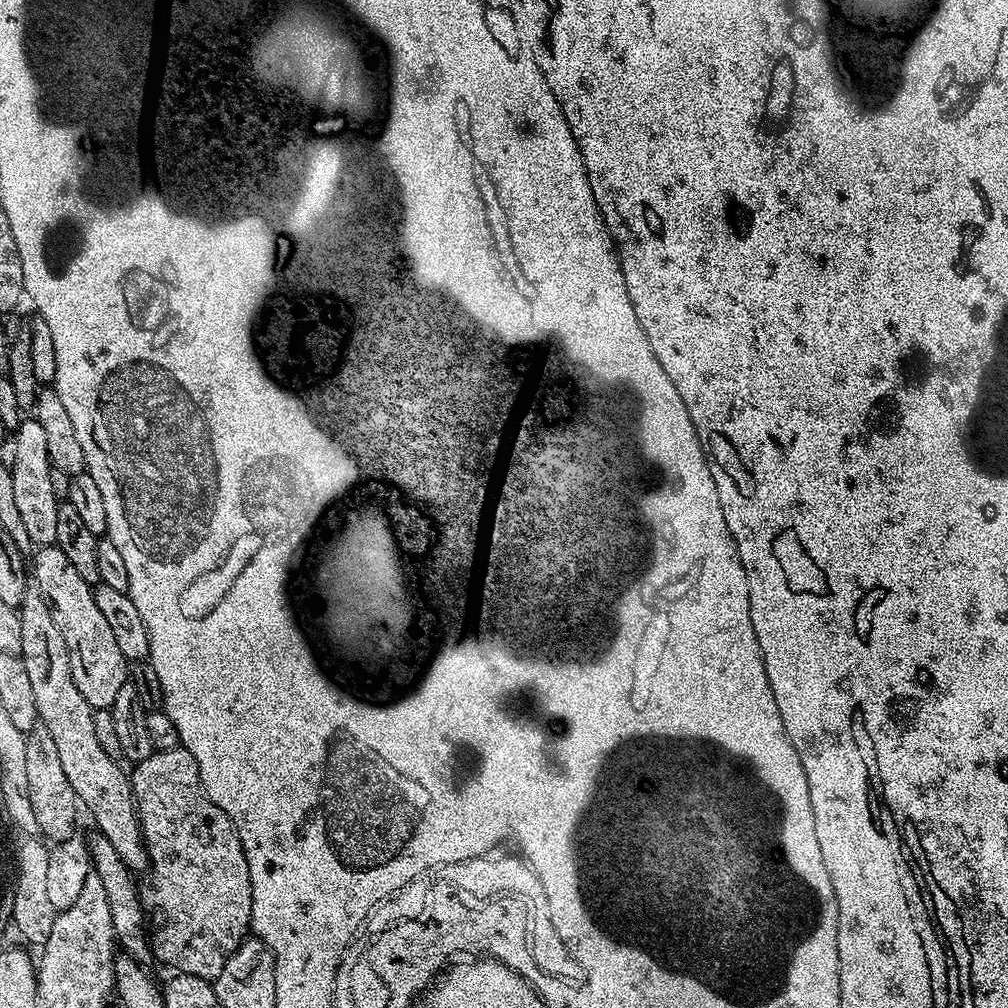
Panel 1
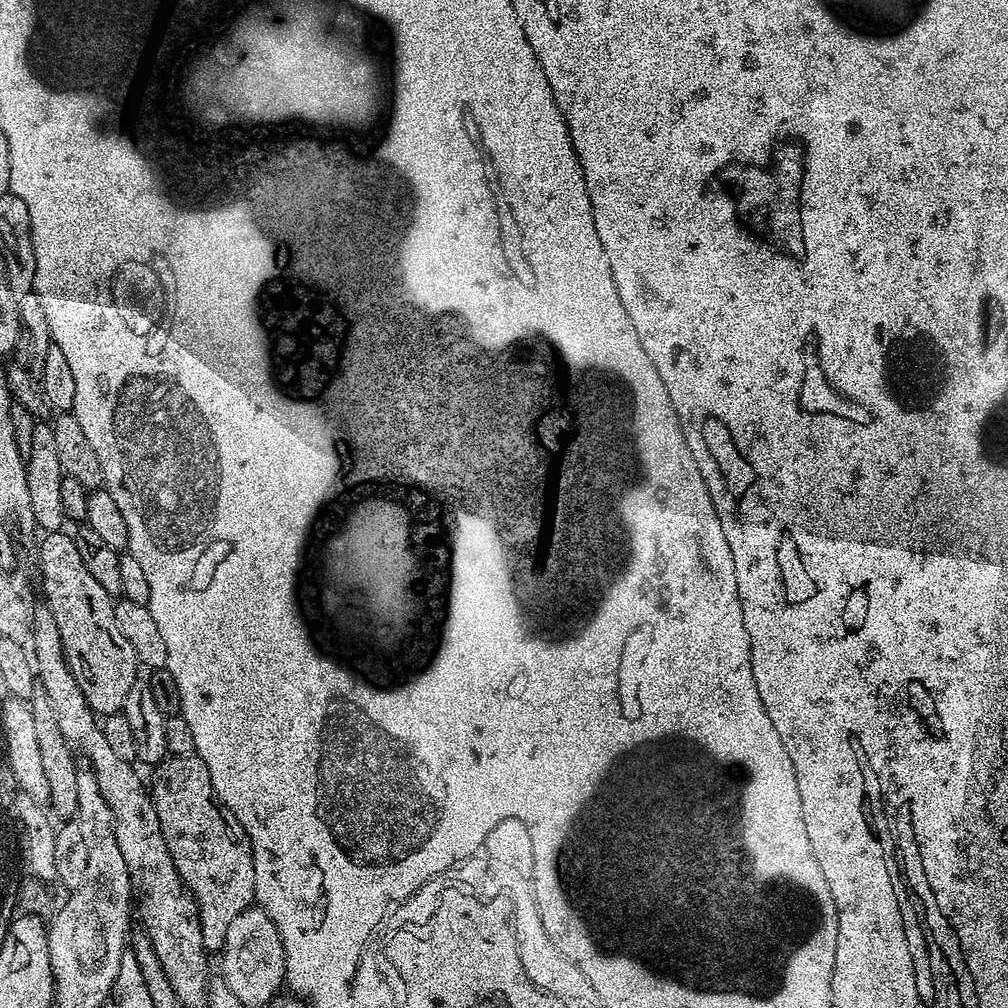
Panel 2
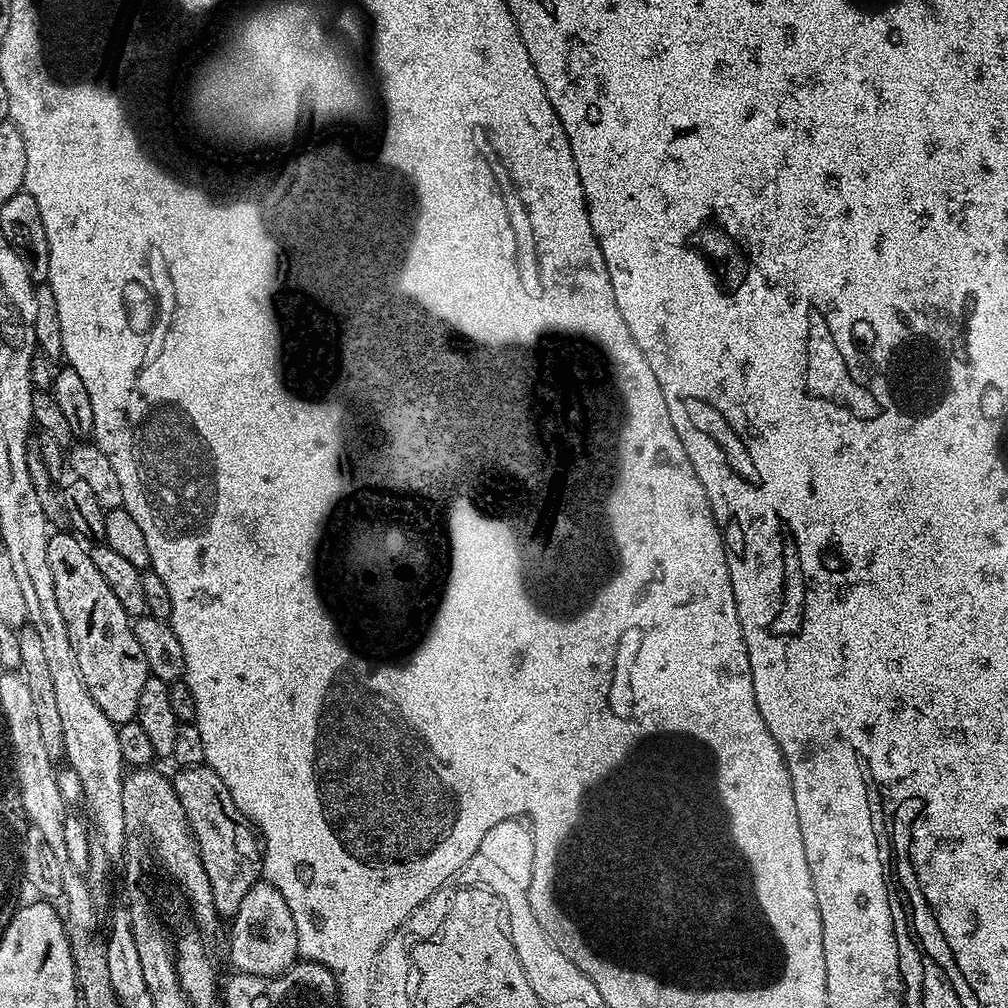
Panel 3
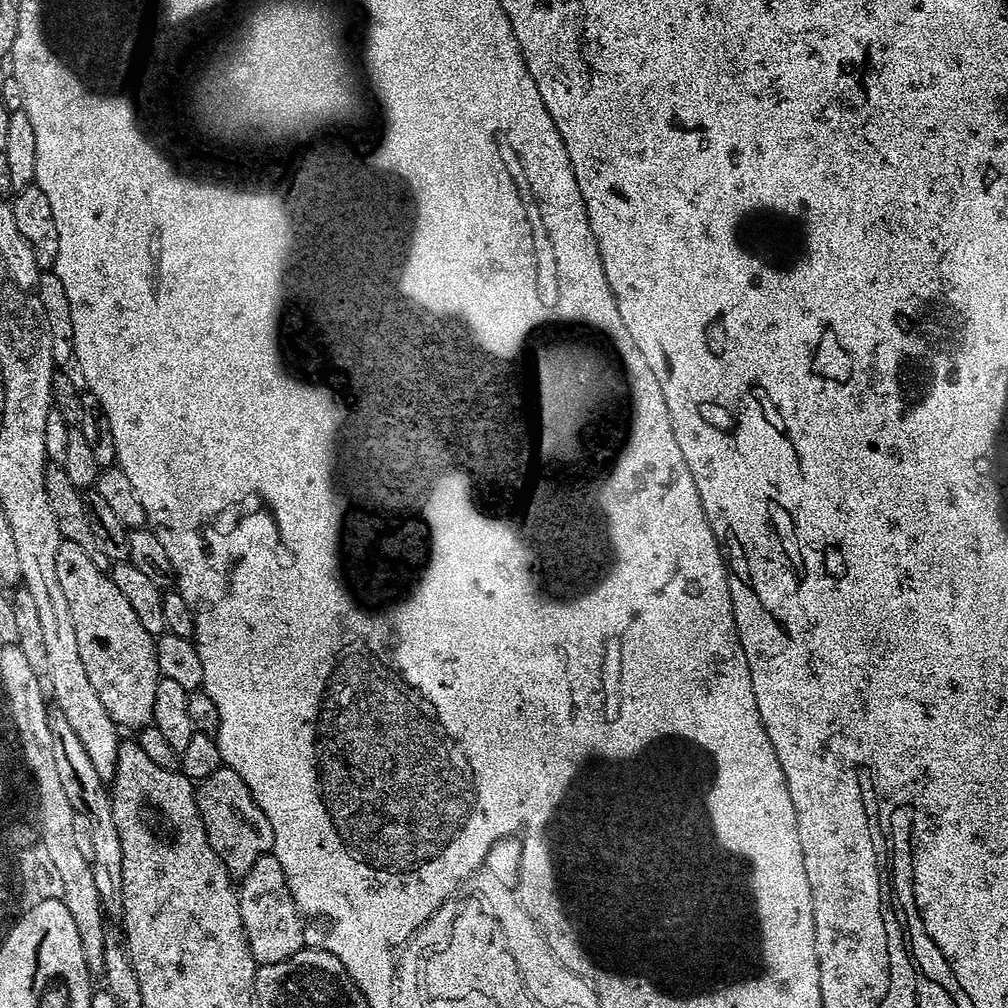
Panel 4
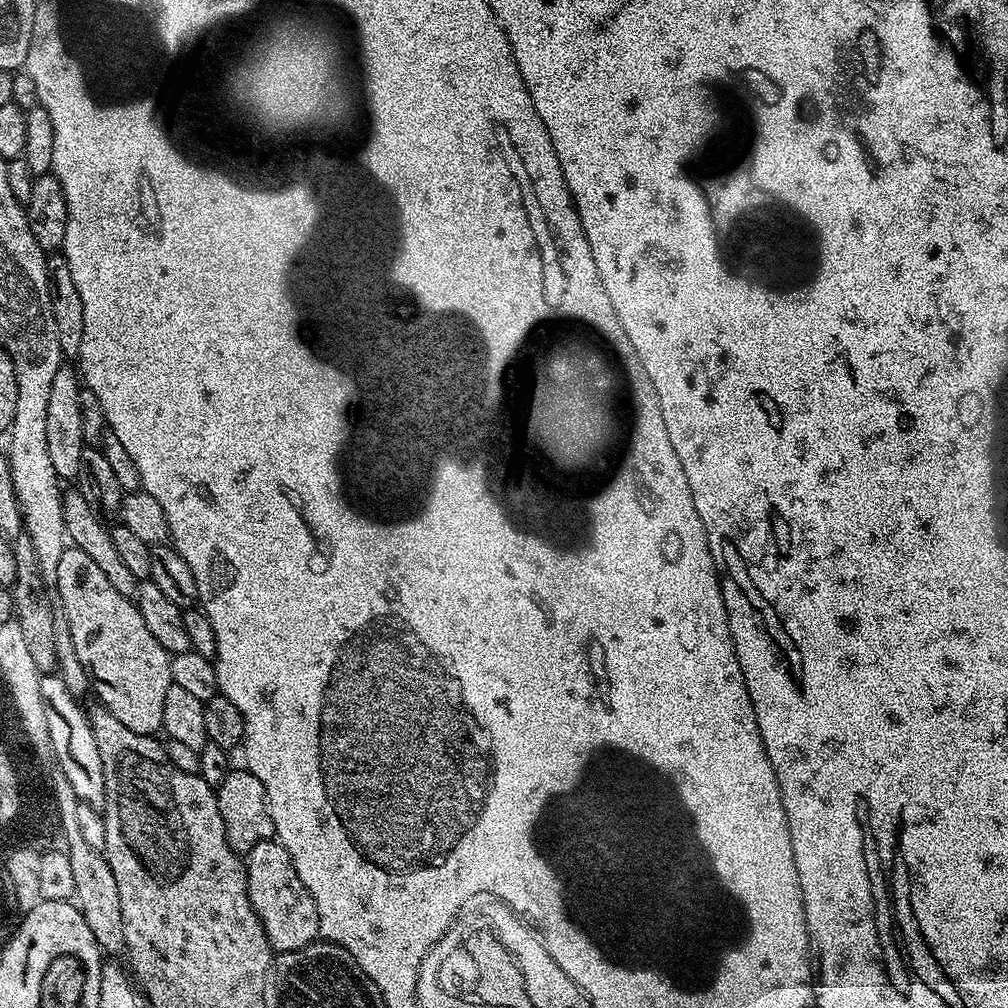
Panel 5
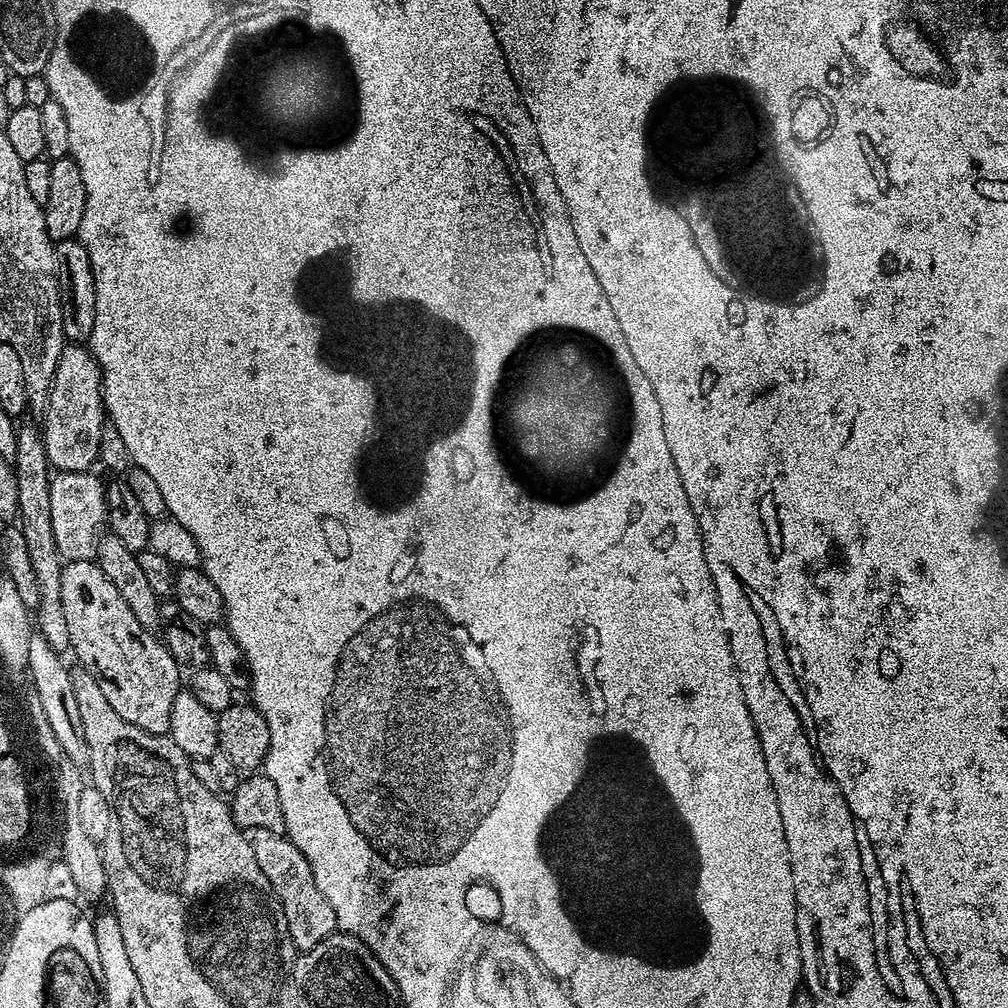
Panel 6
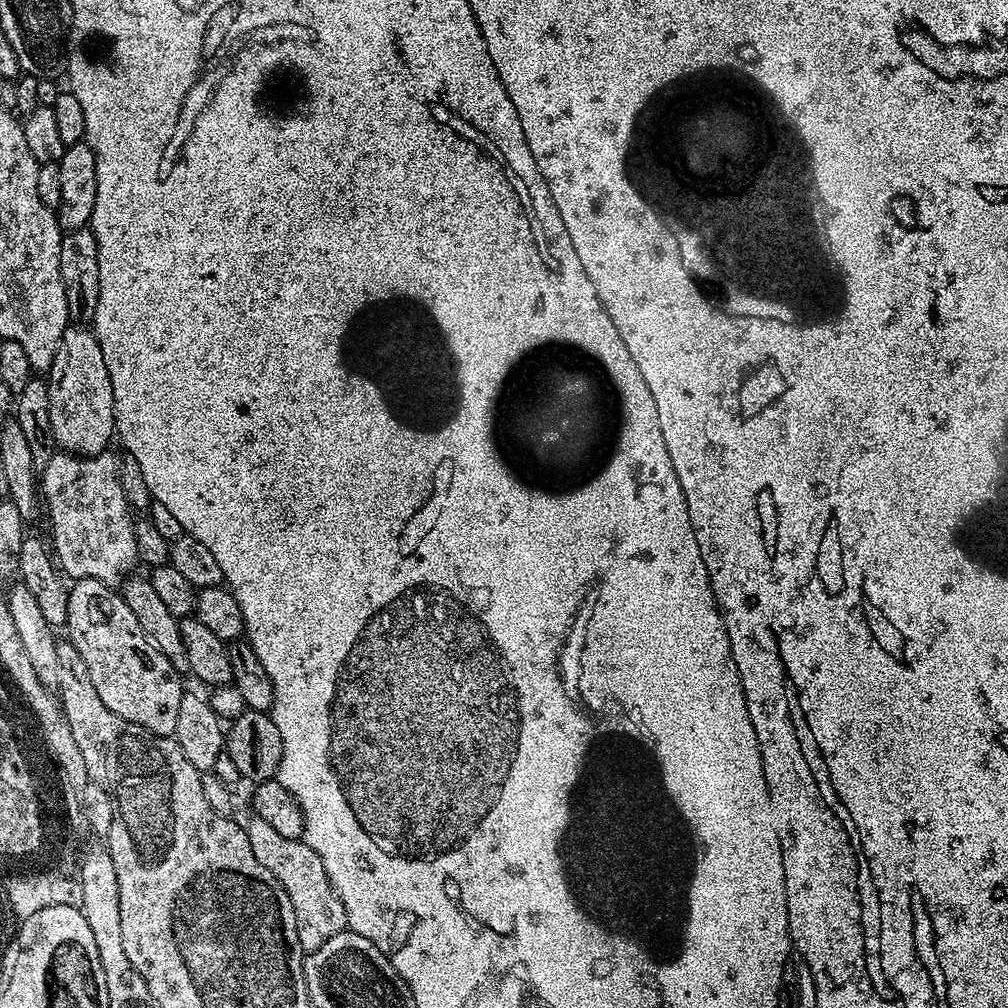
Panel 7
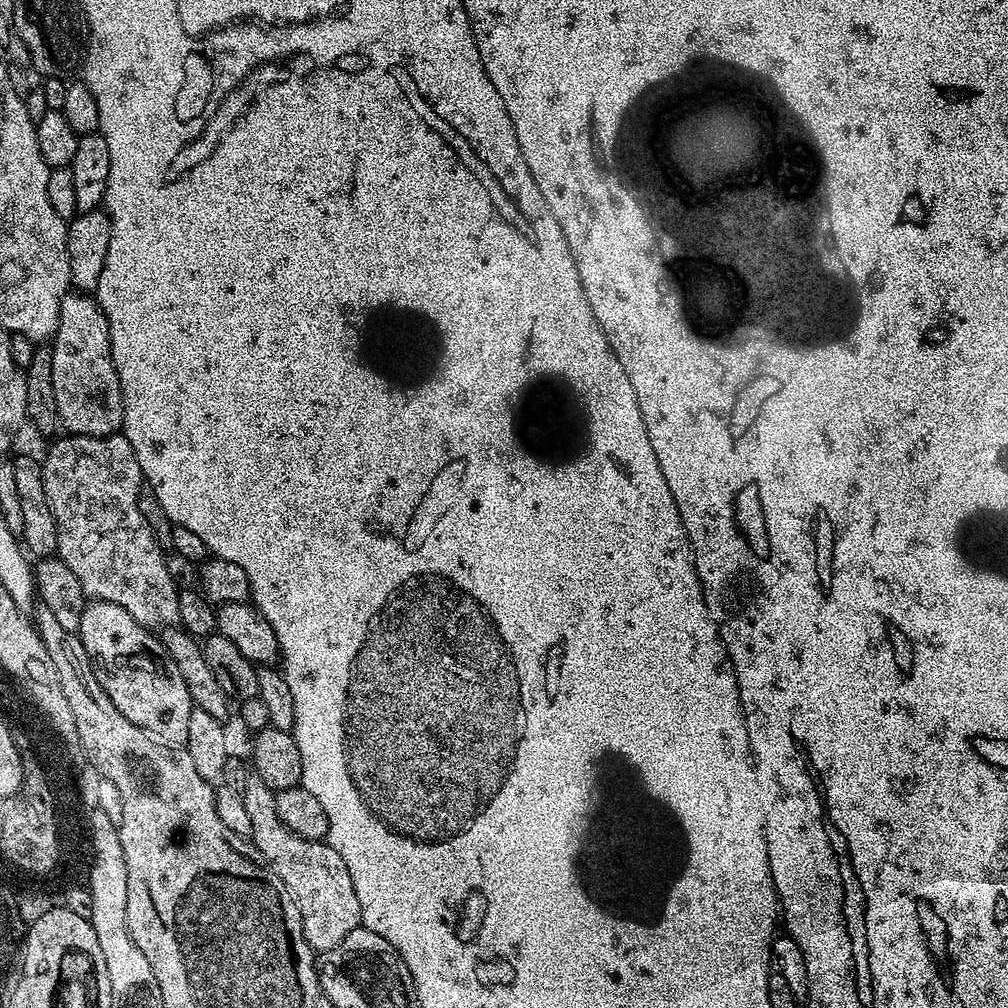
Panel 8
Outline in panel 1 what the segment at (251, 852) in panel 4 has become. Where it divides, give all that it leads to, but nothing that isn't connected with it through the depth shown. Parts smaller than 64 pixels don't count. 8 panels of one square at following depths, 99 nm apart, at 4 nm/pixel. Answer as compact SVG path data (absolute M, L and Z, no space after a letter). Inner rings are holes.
M179 746L161 752L153 751L130 772L132 797L148 847L150 871L148 881L139 885L140 901L150 925L152 955L173 973L214 982L222 966L249 935L252 922L252 887L246 854L230 818L210 802L200 784L198 762L190 750Z

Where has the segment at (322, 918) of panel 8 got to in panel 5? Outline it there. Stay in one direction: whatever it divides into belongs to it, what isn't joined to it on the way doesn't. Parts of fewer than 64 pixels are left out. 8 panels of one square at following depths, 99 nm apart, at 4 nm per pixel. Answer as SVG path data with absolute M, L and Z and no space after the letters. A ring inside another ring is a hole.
M259 840L247 852L246 863L250 902L266 930L273 953L296 952L313 943L320 936L318 906L310 898L310 890L302 886L302 878L298 878L298 870L294 870L294 862L279 840Z

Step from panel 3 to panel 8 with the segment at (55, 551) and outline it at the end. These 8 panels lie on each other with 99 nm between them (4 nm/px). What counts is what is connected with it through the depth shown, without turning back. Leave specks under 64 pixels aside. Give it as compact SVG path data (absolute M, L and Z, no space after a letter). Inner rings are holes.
M89 599L82 610L82 622L78 633L82 646L86 646L86 654L94 666L94 674L106 690L110 702L118 706L118 710L134 726L149 732L157 740L169 746L186 745L186 734L190 727L190 714L194 707L190 698L190 690L186 690L186 682L182 682L182 674L178 674L178 666L168 657L159 635L144 628L122 606L114 606L114 602Z

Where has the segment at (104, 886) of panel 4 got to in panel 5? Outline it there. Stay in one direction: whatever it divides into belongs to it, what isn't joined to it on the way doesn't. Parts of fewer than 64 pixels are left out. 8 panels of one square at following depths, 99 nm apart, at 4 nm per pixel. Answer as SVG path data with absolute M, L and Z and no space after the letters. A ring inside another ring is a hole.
M44 674L40 677L42 686L42 706L46 709L46 722L50 729L50 745L56 755L58 766L70 787L81 804L89 804L95 808L103 809L104 795L106 794L106 774L102 774L102 754L98 754L98 742L94 742L94 730L88 721L88 712L83 708L81 701L70 690L66 690L66 682L58 674Z

